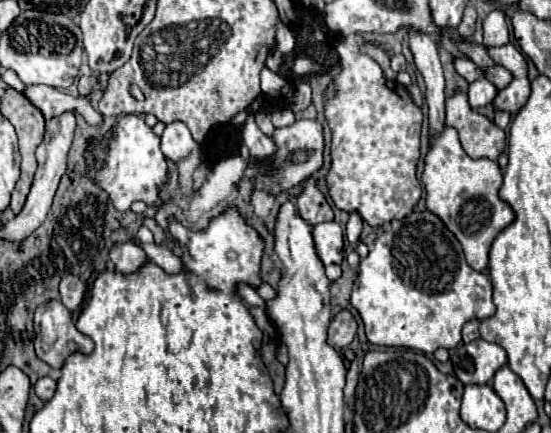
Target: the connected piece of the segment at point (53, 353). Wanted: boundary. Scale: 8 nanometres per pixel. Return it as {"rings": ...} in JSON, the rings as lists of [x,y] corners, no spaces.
{"rings":[[[47,301],[35,309],[35,353],[49,367],[59,369],[71,351],[91,353],[93,341],[79,333],[61,301]]]}

